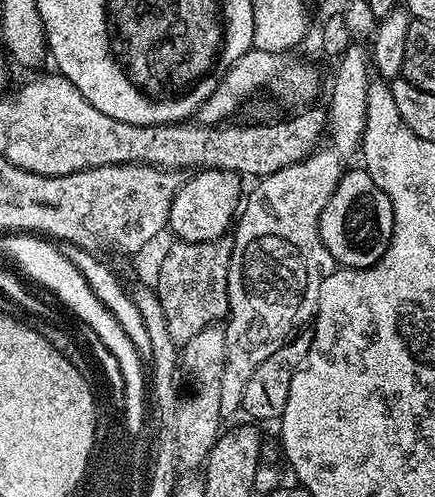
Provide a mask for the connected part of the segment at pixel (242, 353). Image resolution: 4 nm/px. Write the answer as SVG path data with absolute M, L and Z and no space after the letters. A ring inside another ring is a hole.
M353 42L336 61L337 73L333 76L333 101L327 104L327 144L318 147L316 152L287 170L279 170L270 176L260 177L253 193L246 195L243 207L235 220L231 232L233 253L231 266L227 274L227 294L229 295L229 314L224 321L225 329L225 365L223 378L219 382L219 410L222 417L229 418L232 412L242 411L243 394L247 391L247 382L259 370L262 362L267 362L275 350L289 343L314 319L319 302L319 286L335 270L335 261L327 250L321 237L321 215L335 194L341 176L347 171L349 159L361 147L361 135L365 133L367 118L367 86L371 79L371 56L361 42Z

